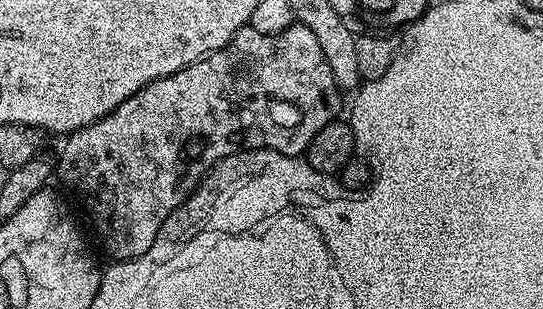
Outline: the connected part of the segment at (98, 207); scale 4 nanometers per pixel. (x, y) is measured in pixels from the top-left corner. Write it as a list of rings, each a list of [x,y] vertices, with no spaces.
[[[293,22],[281,34],[266,36],[248,26],[221,50],[177,70],[177,74],[149,82],[109,115],[70,133],[64,139],[59,164],[57,160],[57,176],[83,203],[111,258],[132,260],[153,246],[165,218],[187,201],[204,176],[226,156],[249,148],[268,148],[302,157],[313,134],[340,115],[339,96],[341,90],[313,30]]]

